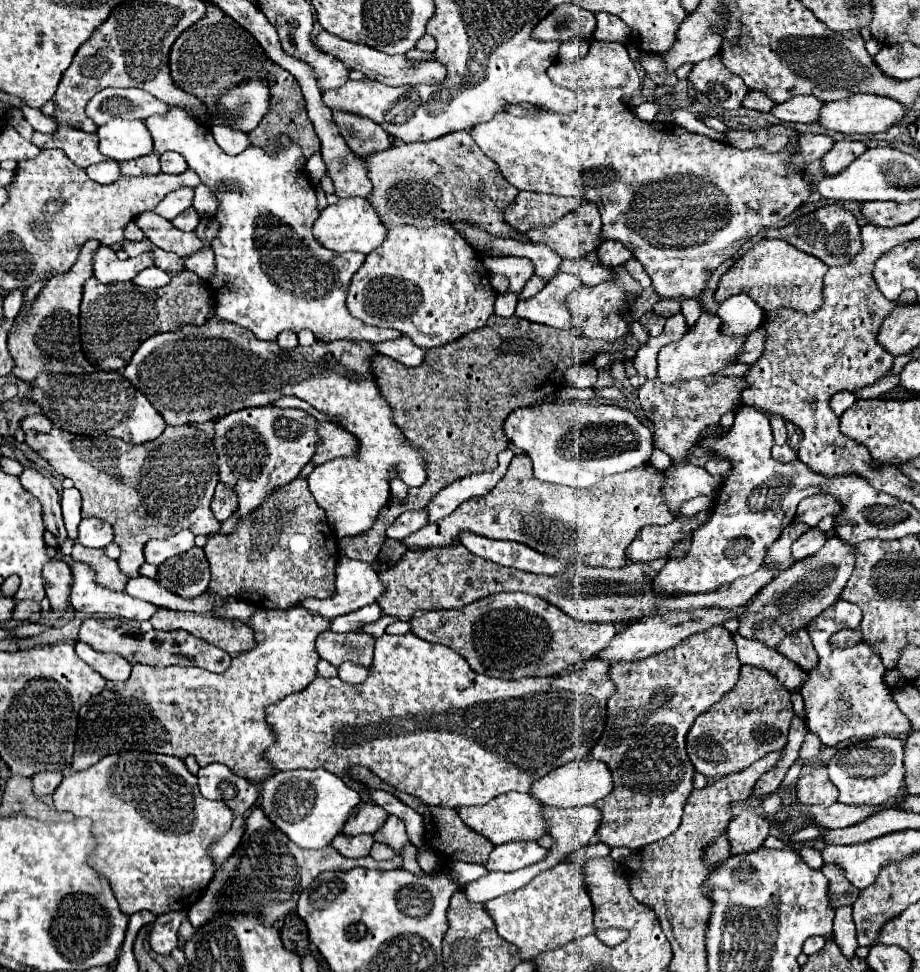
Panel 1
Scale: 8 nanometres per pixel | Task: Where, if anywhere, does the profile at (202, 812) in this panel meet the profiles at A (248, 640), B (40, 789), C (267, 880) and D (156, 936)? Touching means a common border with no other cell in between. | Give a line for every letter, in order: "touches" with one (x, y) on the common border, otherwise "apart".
A: apart
B: touches (58, 784)
C: touches (203, 891)
D: touches (172, 911)

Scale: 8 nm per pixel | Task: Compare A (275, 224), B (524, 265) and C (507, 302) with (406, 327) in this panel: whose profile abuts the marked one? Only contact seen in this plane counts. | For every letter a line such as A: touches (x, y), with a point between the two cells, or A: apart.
A: touches (357, 317)
B: touches (485, 267)
C: touches (494, 302)

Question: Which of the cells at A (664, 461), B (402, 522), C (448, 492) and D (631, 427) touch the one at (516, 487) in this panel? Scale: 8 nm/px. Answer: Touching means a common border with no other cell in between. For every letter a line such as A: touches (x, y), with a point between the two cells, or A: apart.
A: touches (656, 467)
B: touches (414, 531)
C: touches (476, 497)
D: touches (571, 485)

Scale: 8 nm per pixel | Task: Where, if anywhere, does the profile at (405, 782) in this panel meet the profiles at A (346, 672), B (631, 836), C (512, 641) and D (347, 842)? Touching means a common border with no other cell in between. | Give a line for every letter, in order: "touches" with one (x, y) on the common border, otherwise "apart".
A: touches (353, 683)
B: touches (606, 709)
C: touches (484, 673)
D: apart

